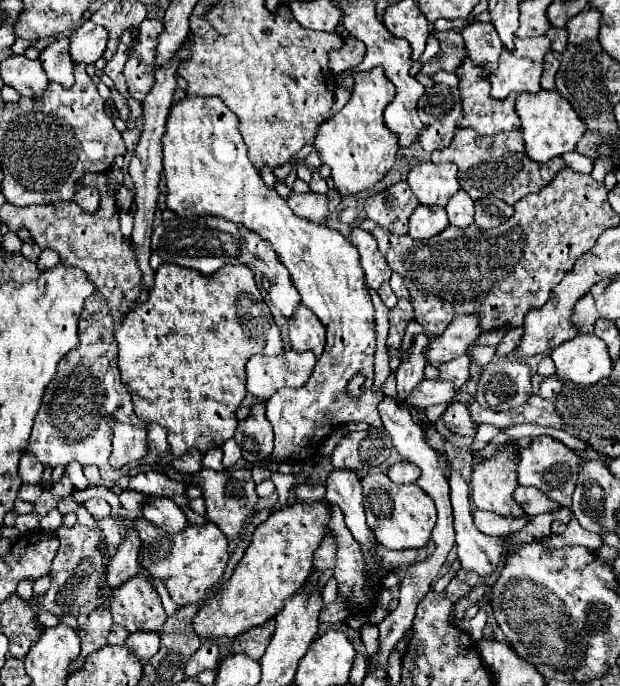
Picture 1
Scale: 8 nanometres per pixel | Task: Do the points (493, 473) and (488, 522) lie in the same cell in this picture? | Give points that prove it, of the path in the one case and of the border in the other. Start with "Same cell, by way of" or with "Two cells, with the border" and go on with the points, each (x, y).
Two cells, with the border (474, 509), (490, 511), (499, 514), (500, 516), (520, 517), (524, 514)

